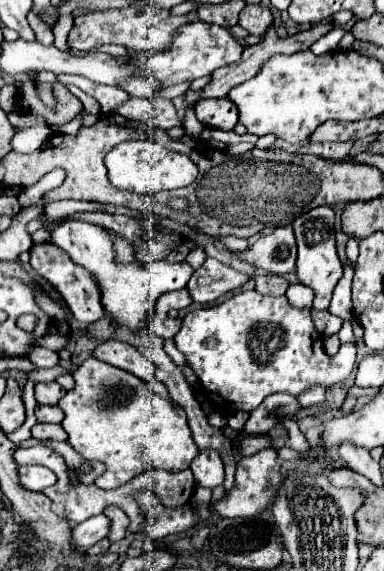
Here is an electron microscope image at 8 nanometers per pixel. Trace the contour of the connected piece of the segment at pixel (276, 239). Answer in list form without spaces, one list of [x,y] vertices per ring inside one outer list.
[[[278,226],[272,234],[264,234],[248,250],[238,252],[236,256],[268,274],[284,276],[292,272],[296,264],[296,240],[292,226]]]

